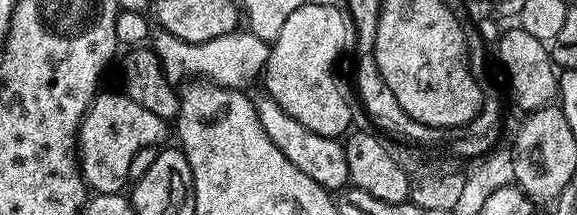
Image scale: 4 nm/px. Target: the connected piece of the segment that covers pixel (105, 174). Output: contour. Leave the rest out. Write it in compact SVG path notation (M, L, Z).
M124 92L94 95L94 102L84 116L78 129L78 148L76 157L82 168L82 178L94 194L117 194L128 186L128 175L132 156L140 148L161 147L166 138L167 119L148 112L148 108L136 104Z

